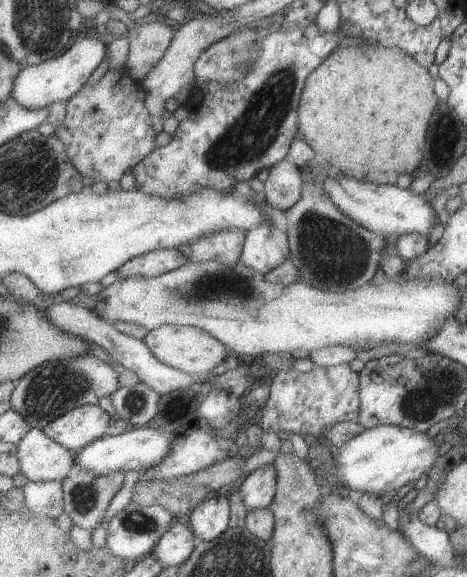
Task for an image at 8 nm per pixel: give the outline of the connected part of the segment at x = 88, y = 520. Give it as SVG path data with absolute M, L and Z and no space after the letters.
M85 470L66 479L64 481L66 513L72 518L73 525L86 529L91 533L97 527L101 527L113 500L125 487L125 479L127 479L125 471L117 471L117 473L95 473L93 471L91 473L91 471Z

